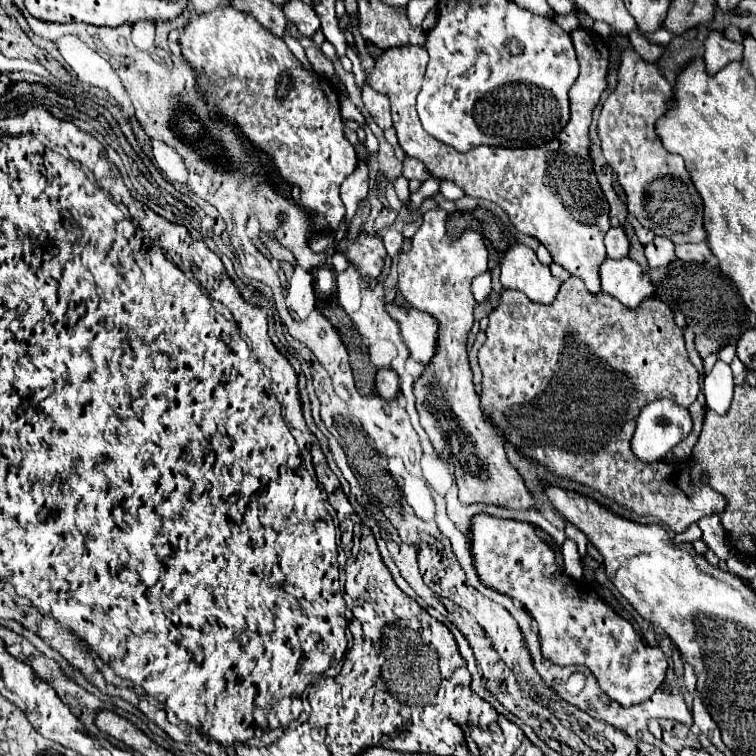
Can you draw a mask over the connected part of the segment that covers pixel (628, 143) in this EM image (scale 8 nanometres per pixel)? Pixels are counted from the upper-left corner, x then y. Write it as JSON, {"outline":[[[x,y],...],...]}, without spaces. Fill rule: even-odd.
{"outline":[[[625,50],[621,54],[621,68],[619,68],[619,84],[615,92],[607,98],[603,104],[601,116],[599,116],[599,138],[601,138],[601,150],[607,160],[607,164],[617,174],[617,180],[621,188],[627,194],[629,214],[633,214],[645,228],[649,228],[657,236],[667,236],[675,244],[683,242],[703,242],[705,230],[703,230],[703,204],[701,198],[685,170],[683,158],[677,154],[671,154],[663,148],[661,140],[655,134],[655,122],[665,112],[665,104],[671,98],[673,88],[671,84],[659,74],[657,66],[651,62],[645,62],[641,56],[637,56],[633,50]]]}

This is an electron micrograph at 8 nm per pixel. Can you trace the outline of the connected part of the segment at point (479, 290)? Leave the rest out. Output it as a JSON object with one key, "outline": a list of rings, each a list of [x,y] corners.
{"outline":[[[485,272],[483,276],[477,276],[477,280],[473,280],[473,296],[475,300],[481,304],[491,296],[491,276],[489,272]]]}

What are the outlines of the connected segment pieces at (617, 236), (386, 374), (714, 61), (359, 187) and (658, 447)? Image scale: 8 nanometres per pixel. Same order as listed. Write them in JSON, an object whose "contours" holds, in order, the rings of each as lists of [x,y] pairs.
{"contours":[[[[611,228],[605,236],[605,248],[607,248],[607,256],[609,258],[625,258],[629,254],[629,240],[625,236],[625,230],[619,228]]],[[[379,368],[377,376],[375,376],[375,390],[385,400],[395,398],[397,392],[399,392],[399,376],[397,376],[397,372],[391,370],[391,368]]],[[[709,30],[705,38],[707,72],[715,74],[733,60],[743,60],[743,46],[725,38],[725,34],[719,30]]],[[[359,162],[357,168],[353,170],[353,174],[349,174],[345,178],[345,182],[341,184],[341,200],[347,208],[347,224],[351,222],[357,206],[359,206],[359,200],[367,196],[367,182],[369,182],[369,168],[365,162]]],[[[657,400],[641,410],[641,414],[637,418],[637,430],[631,440],[631,450],[645,464],[659,462],[659,460],[663,460],[663,456],[667,452],[673,450],[673,446],[677,446],[691,432],[691,426],[693,424],[691,424],[691,416],[689,416],[687,408],[681,408],[679,404],[675,404],[671,400]]]]}

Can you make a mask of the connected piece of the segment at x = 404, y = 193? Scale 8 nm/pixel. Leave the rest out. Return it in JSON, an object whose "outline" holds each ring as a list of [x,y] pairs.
{"outline":[[[401,176],[401,178],[395,182],[395,192],[397,192],[399,200],[401,200],[403,204],[407,204],[407,202],[409,202],[409,196],[411,196],[411,190],[409,190],[409,180]]]}

